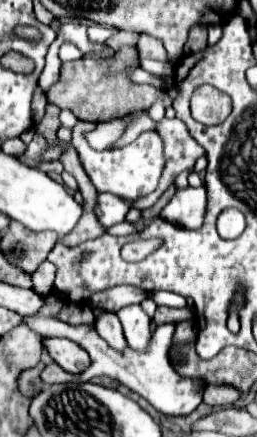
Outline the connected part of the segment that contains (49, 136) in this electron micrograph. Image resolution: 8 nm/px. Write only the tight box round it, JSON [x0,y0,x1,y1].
[36,103,60,141]

